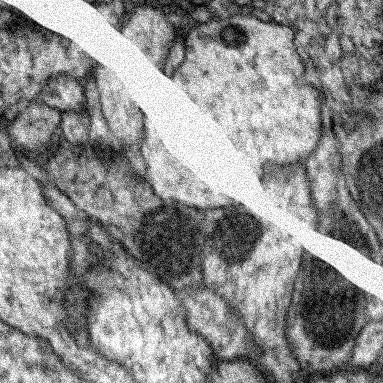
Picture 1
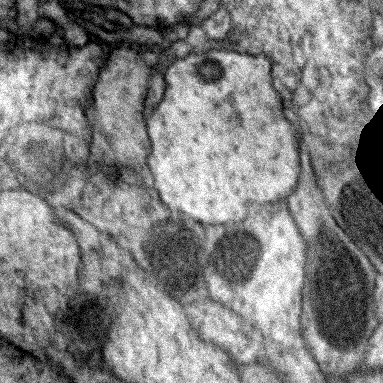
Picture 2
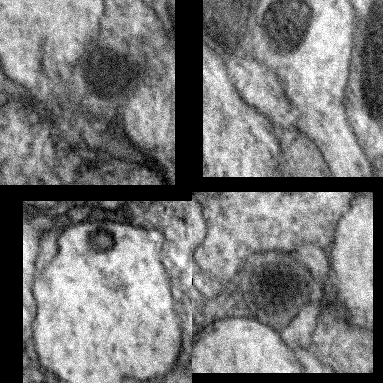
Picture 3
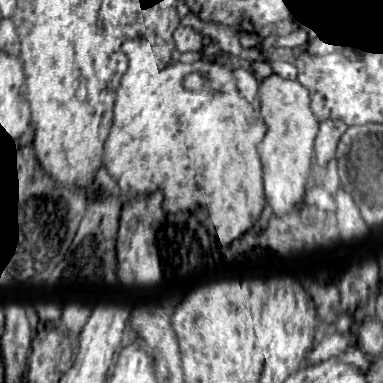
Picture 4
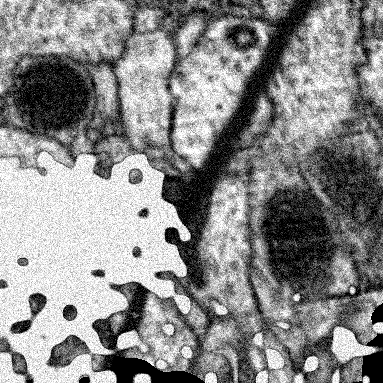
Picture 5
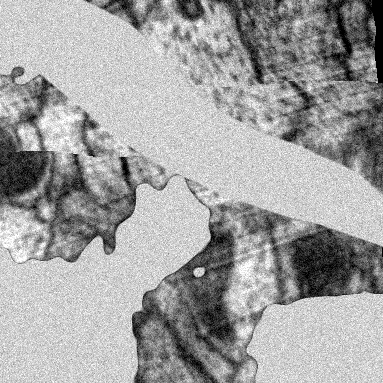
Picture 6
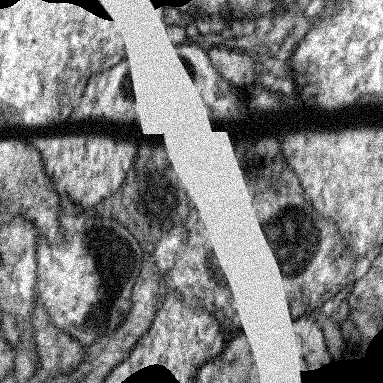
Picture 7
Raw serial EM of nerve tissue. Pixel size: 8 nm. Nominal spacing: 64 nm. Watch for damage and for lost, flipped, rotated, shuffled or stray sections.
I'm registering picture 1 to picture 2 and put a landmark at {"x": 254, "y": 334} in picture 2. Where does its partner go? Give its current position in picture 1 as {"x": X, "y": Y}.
{"x": 238, "y": 329}

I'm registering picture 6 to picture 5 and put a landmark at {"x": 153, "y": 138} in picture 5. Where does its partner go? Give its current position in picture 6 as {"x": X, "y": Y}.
{"x": 112, "y": 184}

